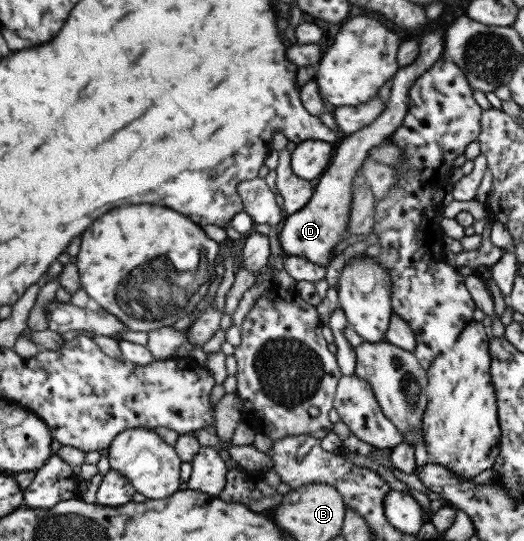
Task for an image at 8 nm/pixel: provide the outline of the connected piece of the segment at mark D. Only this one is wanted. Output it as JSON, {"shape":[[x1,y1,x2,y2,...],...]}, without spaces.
{"shape":[[442,18,441,24,437,29,428,31,426,35,422,35,419,41,419,54,414,63,400,68,393,75,393,84,390,91,390,99,386,104,384,112,380,117,373,121,370,125,347,134,340,142,339,146,335,147,333,157,325,169,325,172,314,184,314,193,311,200,296,213,286,215,284,223,279,233,280,248,284,255,292,254,305,257,318,265,328,266,334,248,346,239,348,235,348,221,350,219,350,210,352,203,352,182,353,177,357,175,358,169,362,167,370,150,377,147,388,138,398,126,403,122,406,112,408,112,408,90,412,87,415,79,420,77,420,74,428,71,438,58,441,57,444,51,444,35,446,29,454,23,448,24]]}

